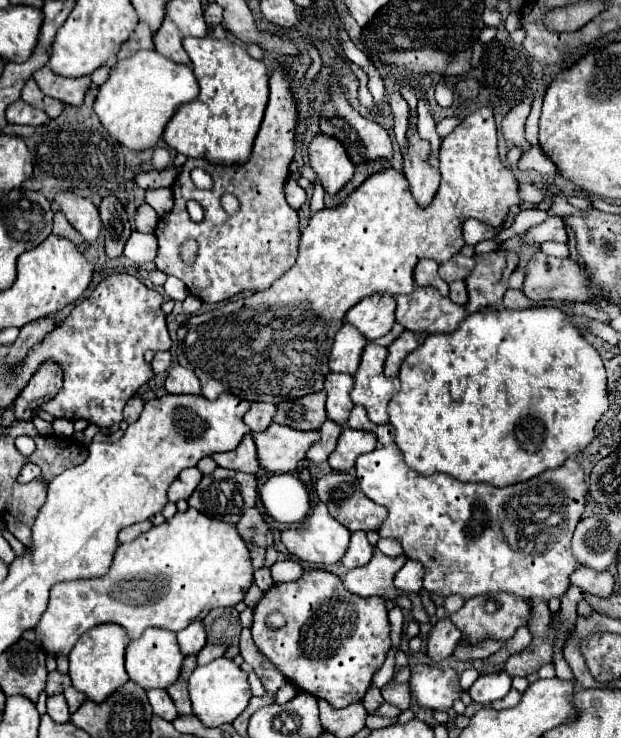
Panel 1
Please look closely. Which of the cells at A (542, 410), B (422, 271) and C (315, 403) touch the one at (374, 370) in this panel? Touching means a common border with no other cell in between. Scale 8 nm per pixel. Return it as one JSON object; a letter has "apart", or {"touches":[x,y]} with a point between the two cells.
{"A":{"touches":[390,400]},"B":"apart","C":"apart"}

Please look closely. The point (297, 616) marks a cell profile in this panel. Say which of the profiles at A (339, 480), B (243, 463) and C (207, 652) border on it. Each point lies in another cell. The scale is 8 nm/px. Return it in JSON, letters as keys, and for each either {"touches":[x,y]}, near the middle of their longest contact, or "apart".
{"A":"apart","B":"apart","C":"apart"}

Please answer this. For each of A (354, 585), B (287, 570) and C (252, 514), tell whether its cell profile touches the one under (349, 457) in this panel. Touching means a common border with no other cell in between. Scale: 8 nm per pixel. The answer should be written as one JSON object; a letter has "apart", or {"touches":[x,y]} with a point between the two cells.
{"A":"apart","B":"apart","C":"apart"}

